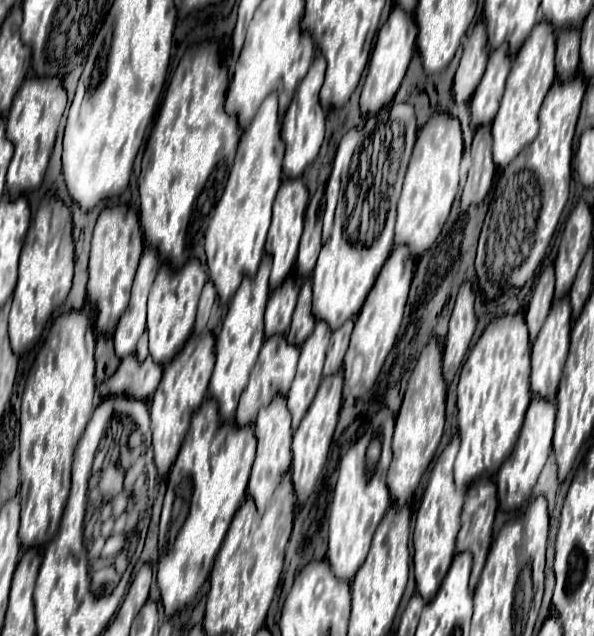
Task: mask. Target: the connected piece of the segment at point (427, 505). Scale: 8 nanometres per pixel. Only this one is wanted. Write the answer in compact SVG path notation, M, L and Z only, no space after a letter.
M453 438L453 442L443 450L435 468L429 474L427 488L417 512L417 524L413 532L413 550L415 550L413 562L415 562L417 594L425 602L431 602L431 598L435 598L455 556L455 538L459 532L459 518L461 518L461 508L465 498L465 492L461 492L453 480L453 462L455 462L457 450L459 450L459 438Z

